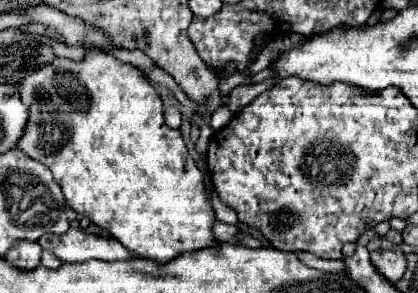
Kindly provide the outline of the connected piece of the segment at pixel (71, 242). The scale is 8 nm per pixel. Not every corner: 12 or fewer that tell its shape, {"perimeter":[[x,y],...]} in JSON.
{"perimeter":[[44,234],[38,244],[62,262],[130,260],[116,238]]}

